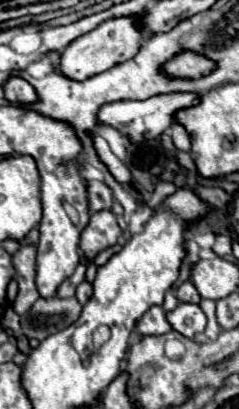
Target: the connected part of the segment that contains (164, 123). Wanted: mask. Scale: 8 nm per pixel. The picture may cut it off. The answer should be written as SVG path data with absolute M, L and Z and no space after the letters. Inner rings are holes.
M191 91L163 93L163 95L143 99L143 101L117 101L115 105L103 105L103 113L99 113L99 119L103 121L103 125L127 131L131 135L133 143L145 143L147 139L157 139L161 133L165 133L175 123L177 111L195 107L199 103L201 103L199 93L191 93Z

